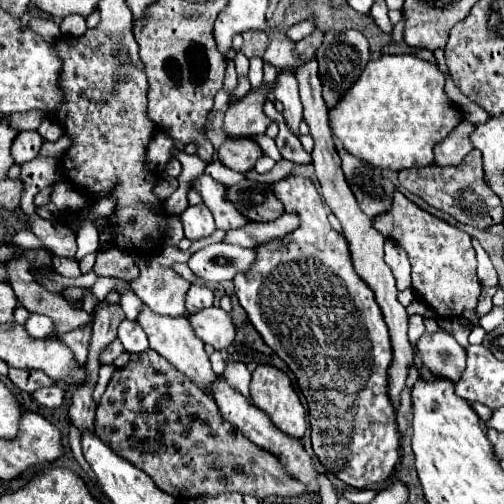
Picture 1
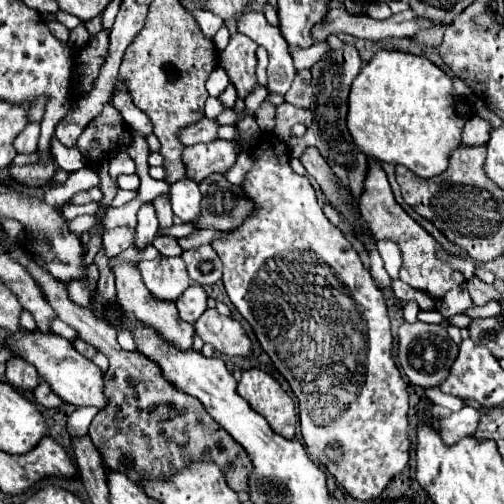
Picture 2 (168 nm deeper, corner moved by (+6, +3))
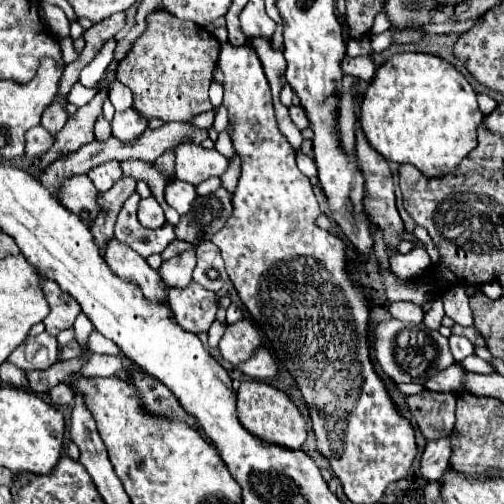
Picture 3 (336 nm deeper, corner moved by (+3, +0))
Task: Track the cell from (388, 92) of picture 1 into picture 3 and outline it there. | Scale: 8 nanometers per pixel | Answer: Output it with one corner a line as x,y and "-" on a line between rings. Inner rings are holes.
401,53
401,55
393,55
385,65
381,65
373,77
373,81
369,83
363,99
361,99
361,125
365,127
365,135
371,143
371,147
375,147
387,161
395,161
395,163
409,163
415,165
425,177
441,177
445,173
451,173
461,159
473,151
477,147
477,125
483,121
483,113
477,107
477,93
473,91
473,87
469,85
469,81
465,79
465,75
451,63
435,57
435,55
427,55
427,53

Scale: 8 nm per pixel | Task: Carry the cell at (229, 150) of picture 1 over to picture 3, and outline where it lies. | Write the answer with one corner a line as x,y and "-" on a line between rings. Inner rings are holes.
195,143
175,147
175,177
191,185
199,185
209,177
221,177
229,161
215,149
203,149

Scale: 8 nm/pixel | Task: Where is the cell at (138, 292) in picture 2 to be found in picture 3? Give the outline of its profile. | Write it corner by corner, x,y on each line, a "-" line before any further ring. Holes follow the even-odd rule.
113,237
111,241
107,241
105,261
119,277
137,283
143,289
147,299
163,301
163,303
167,301
165,299
165,285
163,285
159,273
153,271
147,265
147,261
137,251
133,251
129,245
119,243

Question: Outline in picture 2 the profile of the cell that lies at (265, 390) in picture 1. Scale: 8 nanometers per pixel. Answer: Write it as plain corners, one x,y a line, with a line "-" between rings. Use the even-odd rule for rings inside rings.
258,368
244,370
238,382
238,394
272,424
276,434
294,438
296,406
274,376

